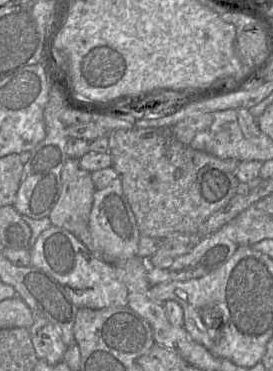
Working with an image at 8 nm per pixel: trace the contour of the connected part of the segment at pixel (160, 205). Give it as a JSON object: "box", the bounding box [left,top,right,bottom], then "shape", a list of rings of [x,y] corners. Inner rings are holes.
{"box":[108,127,240,238],"shape":[[[172,127],[117,129],[109,132],[108,137],[112,167],[119,174],[141,235],[166,238],[173,233],[197,233],[200,225],[238,192],[240,181],[236,170],[239,160],[222,159],[193,149],[177,140]]]}

